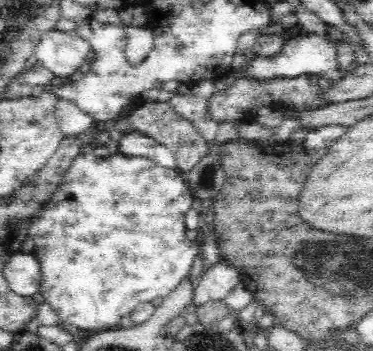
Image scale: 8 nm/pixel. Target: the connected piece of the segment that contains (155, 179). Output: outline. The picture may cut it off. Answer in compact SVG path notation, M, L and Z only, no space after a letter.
M86 149L77 158L74 158L70 169L66 172L62 183L53 193L53 196L29 220L31 223L28 232L34 241L32 254L38 259L40 271L42 271L42 285L39 292L43 295L45 303L58 315L61 325L70 329L82 328L82 330L94 330L94 332L109 331L119 328L120 320L124 316L130 316L136 306L142 303L158 303L166 299L188 276L194 258L201 252L200 241L188 240L186 236L185 217L188 210L191 210L190 208L195 205L197 205L196 199L185 185L184 175L176 168L163 168L155 164L150 158L124 156L120 152L110 155L108 158L99 158L91 149Z

